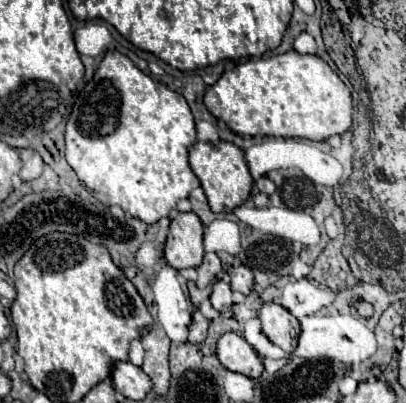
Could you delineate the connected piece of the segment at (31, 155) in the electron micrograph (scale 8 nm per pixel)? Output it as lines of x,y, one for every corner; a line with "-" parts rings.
18,150
20,152
20,158
24,162
22,170
20,170
20,178
22,180
34,180
42,174
42,168
44,168
44,162
40,158
38,152
34,150

